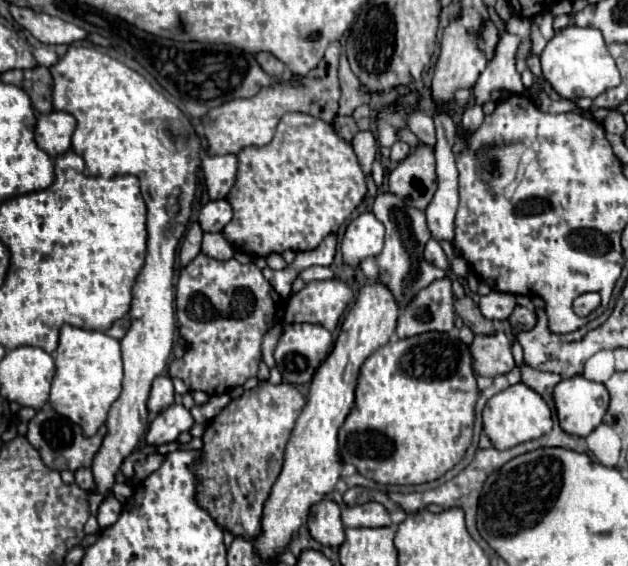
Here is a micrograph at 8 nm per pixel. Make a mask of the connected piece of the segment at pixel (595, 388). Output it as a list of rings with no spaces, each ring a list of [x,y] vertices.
[[[581,374],[561,380],[553,390],[559,426],[575,436],[589,436],[609,408],[609,392],[603,384],[591,382]]]

